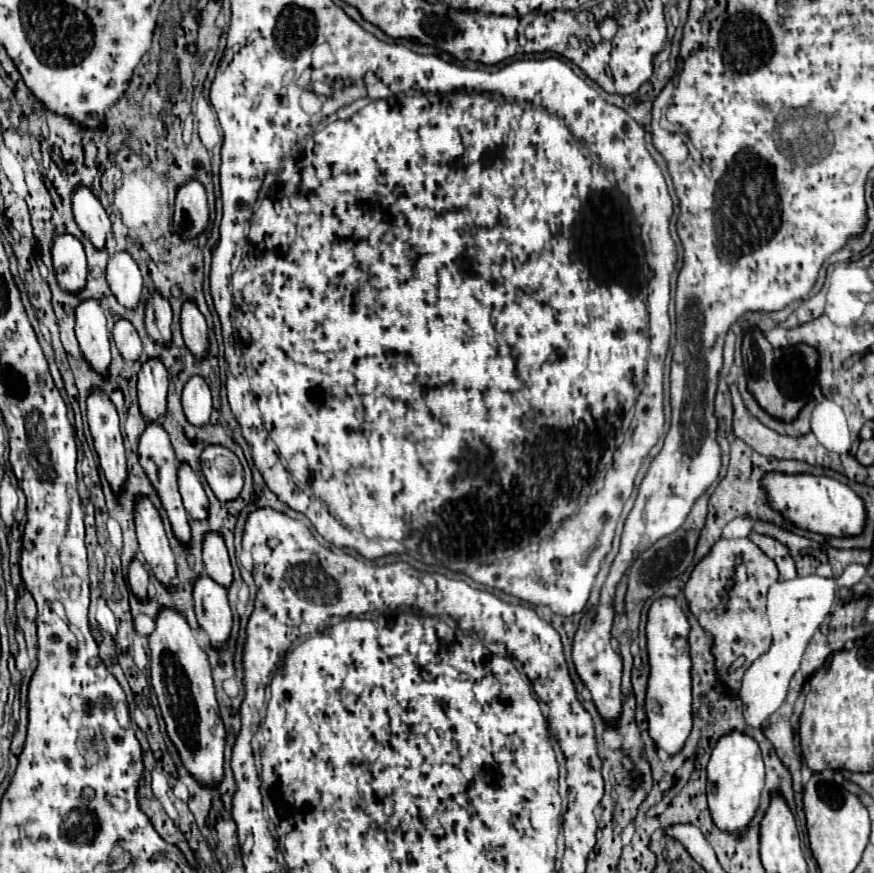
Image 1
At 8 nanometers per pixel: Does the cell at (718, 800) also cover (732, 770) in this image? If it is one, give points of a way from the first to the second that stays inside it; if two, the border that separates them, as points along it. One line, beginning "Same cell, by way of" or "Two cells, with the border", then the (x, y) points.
Same cell, by way of (729, 786)

